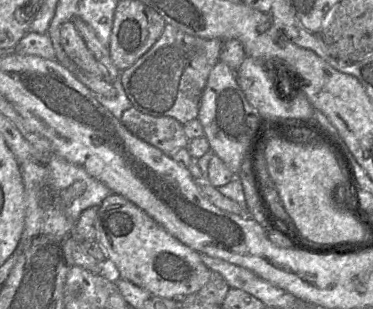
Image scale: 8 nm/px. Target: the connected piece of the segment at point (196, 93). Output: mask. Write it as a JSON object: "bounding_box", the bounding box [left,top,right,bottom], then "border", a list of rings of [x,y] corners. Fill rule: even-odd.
{"bounding_box":[120,23,222,125],"border":[[[166,23],[155,44],[120,74],[132,107],[155,117],[173,117],[183,125],[196,119],[208,76],[219,61],[222,42],[218,38],[203,39],[189,35]]]}

